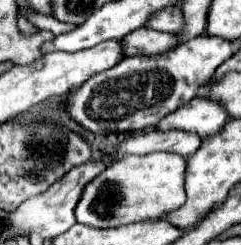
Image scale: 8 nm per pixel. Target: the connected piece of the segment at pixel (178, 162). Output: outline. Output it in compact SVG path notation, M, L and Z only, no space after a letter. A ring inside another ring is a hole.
M157 152L149 156L125 156L93 178L75 208L77 222L93 228L115 228L131 222L157 220L185 204L187 160L177 154Z

